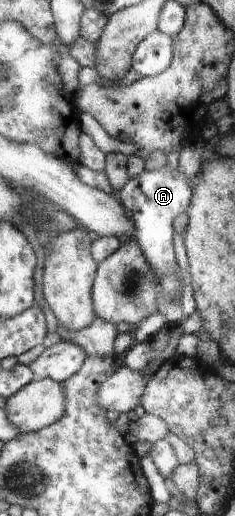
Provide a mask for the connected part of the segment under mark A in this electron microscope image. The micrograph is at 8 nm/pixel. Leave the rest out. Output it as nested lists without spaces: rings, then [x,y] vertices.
[[[165,165],[159,170],[144,170],[140,175],[127,181],[127,184],[116,193],[120,203],[126,210],[127,216],[131,218],[135,226],[135,240],[143,254],[147,257],[149,264],[153,266],[159,284],[161,284],[161,298],[159,298],[159,312],[151,316],[133,329],[133,340],[135,343],[150,341],[157,336],[163,328],[174,327],[185,319],[180,303],[180,280],[179,266],[177,264],[174,246],[172,242],[174,230],[173,220],[175,216],[186,213],[190,208],[191,190],[187,188],[187,182],[182,172],[178,169],[171,170]]]

